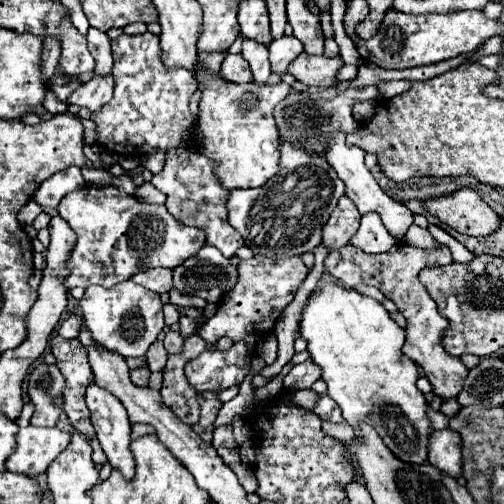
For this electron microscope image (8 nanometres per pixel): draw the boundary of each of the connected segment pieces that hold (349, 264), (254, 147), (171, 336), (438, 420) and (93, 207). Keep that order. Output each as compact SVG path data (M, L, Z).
M352 245L342 247L340 251L332 251L326 259L324 259L324 267L326 271L336 277L338 281L342 281L346 287L354 287L354 285L374 285L378 287L386 299L394 301L394 305L398 307L398 311L406 317L406 343L402 347L402 353L408 355L412 361L416 361L428 381L434 387L434 393L438 397L442 397L444 401L454 399L462 385L464 379L468 375L468 369L464 367L464 363L456 357L450 357L444 347L440 345L442 339L442 331L444 327L448 327L448 321L438 313L438 307L434 303L434 299L426 293L424 285L418 279L420 269L424 267L440 267L452 263L452 255L448 247L440 247L440 249L418 249L418 247L394 247L388 253L378 253L378 255L368 255Z
M202 65L196 73L196 79L206 83L200 99L198 149L214 161L214 173L224 189L232 191L262 187L278 173L280 141L272 111L288 95L290 87L286 83L262 87L256 83L236 85L220 79L218 75L208 75Z
M166 333L166 339L164 339L164 347L166 347L166 351L168 353L180 353L182 351L182 343L184 343L184 339L180 337L180 333Z
M429 409L427 411L428 418L430 419L430 422L432 423L432 426L436 430L442 430L447 429L449 426L449 419L448 417L444 416L444 414L440 411L434 411L433 409Z
M84 185L82 189L66 193L58 205L58 213L78 235L68 261L70 275L64 279L68 289L86 289L88 285L114 287L150 267L174 269L196 255L206 243L204 231L176 221L164 205L142 203L112 185Z

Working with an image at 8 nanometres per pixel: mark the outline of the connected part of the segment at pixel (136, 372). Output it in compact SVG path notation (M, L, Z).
M148 367L132 369L132 371L130 371L130 377L132 377L132 383L134 383L134 385L138 385L138 387L148 387L150 371L148 371Z

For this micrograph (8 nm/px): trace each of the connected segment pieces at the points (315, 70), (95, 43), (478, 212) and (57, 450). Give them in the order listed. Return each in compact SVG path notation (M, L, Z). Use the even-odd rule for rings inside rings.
M300 53L298 59L294 59L288 65L288 73L294 75L304 85L316 85L316 87L332 87L336 85L336 73L342 67L340 57L326 57L326 55L308 55Z
M90 27L86 33L86 41L88 41L88 49L92 53L92 57L96 59L96 69L94 73L104 77L110 75L112 71L112 53L110 53L110 39L106 33Z
M462 187L446 197L428 199L424 201L424 209L464 235L484 237L500 225L500 217L492 211L492 207L488 207L482 197L468 187Z
M20 427L16 433L16 451L6 459L12 473L40 475L66 449L70 435L58 427Z

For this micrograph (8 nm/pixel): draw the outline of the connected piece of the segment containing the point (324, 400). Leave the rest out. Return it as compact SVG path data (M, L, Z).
M322 395L318 399L318 405L314 409L316 415L320 415L324 421L332 421L332 423L340 423L342 421L342 411L340 407L328 397L328 395Z

